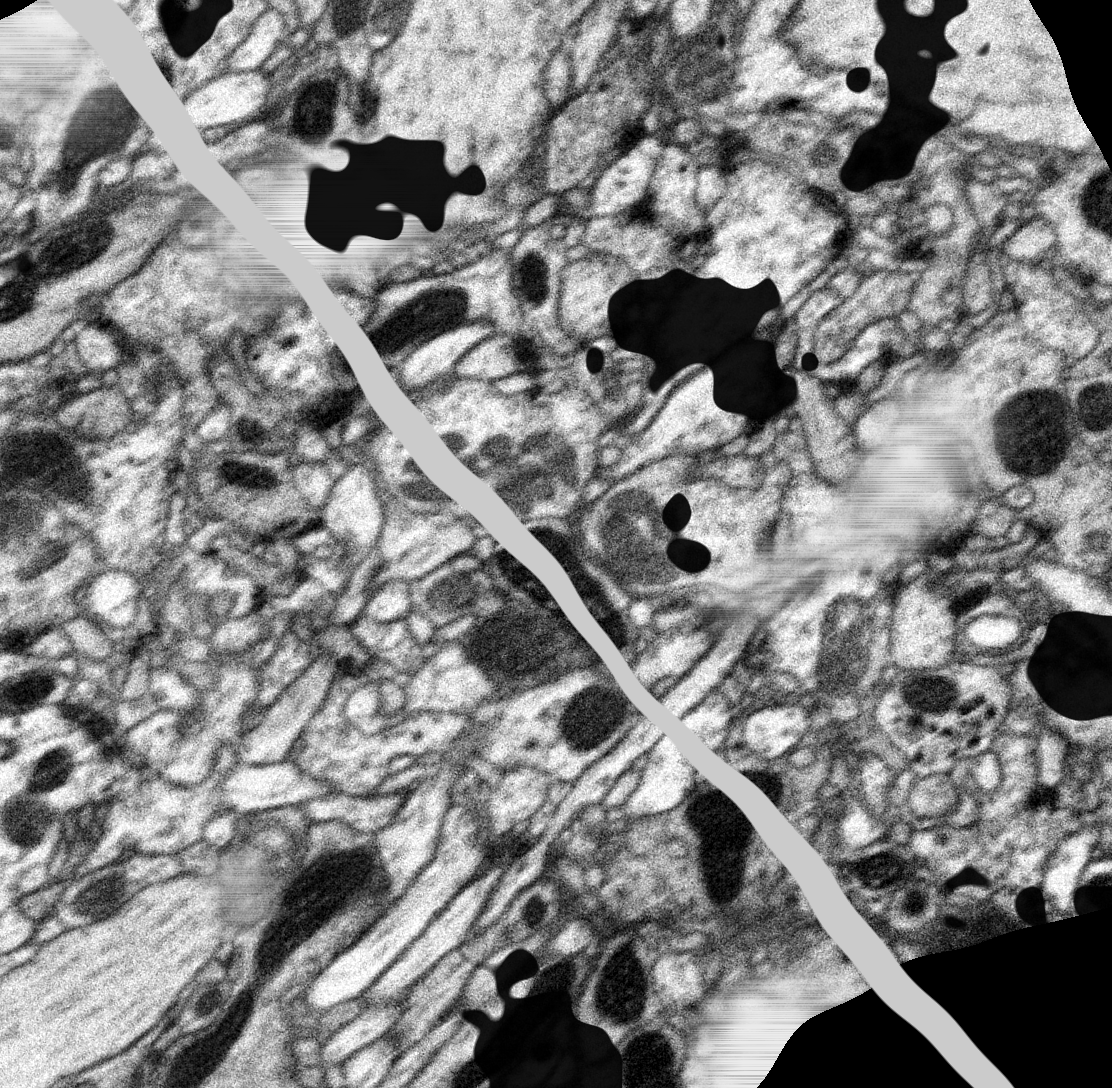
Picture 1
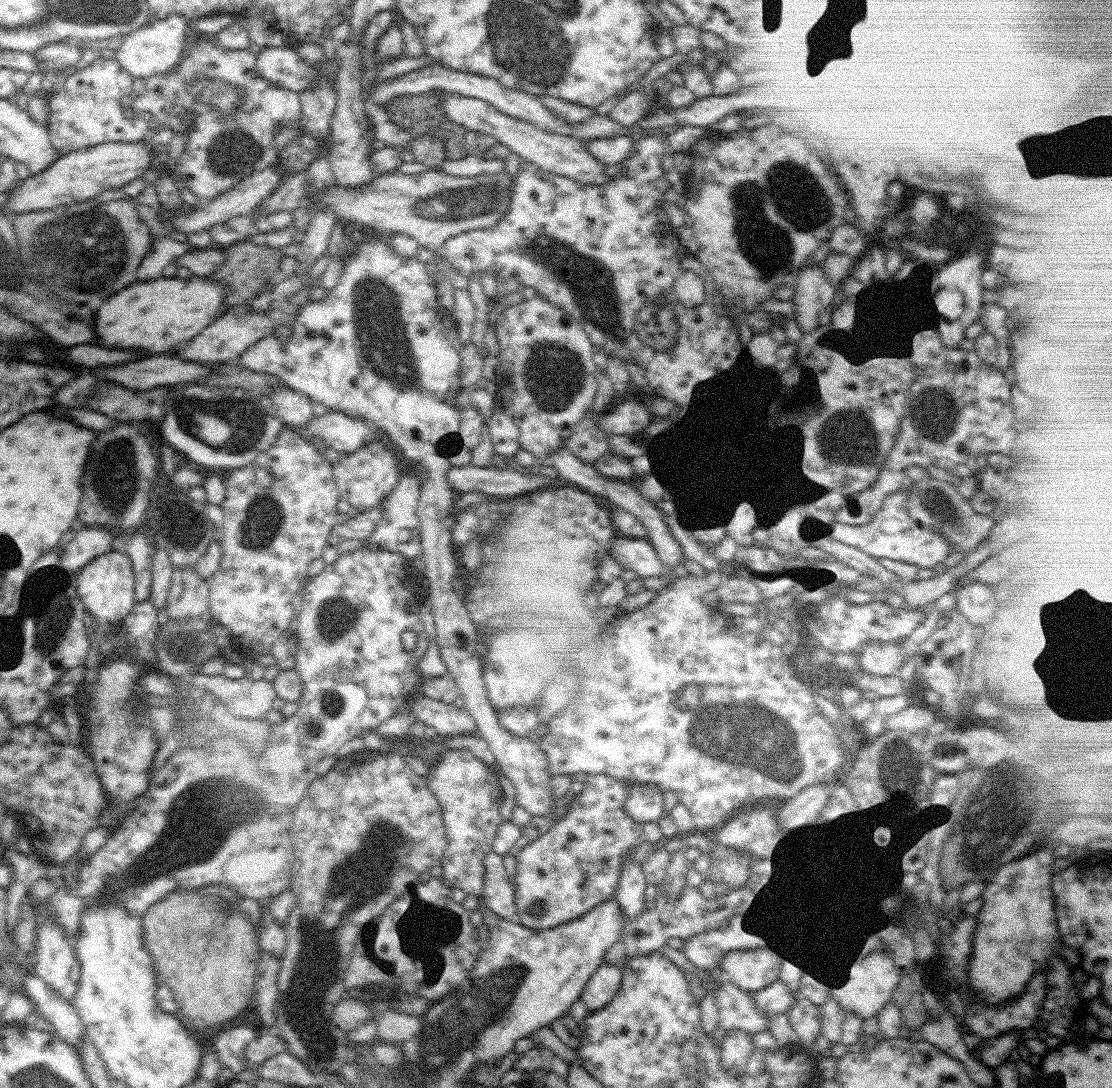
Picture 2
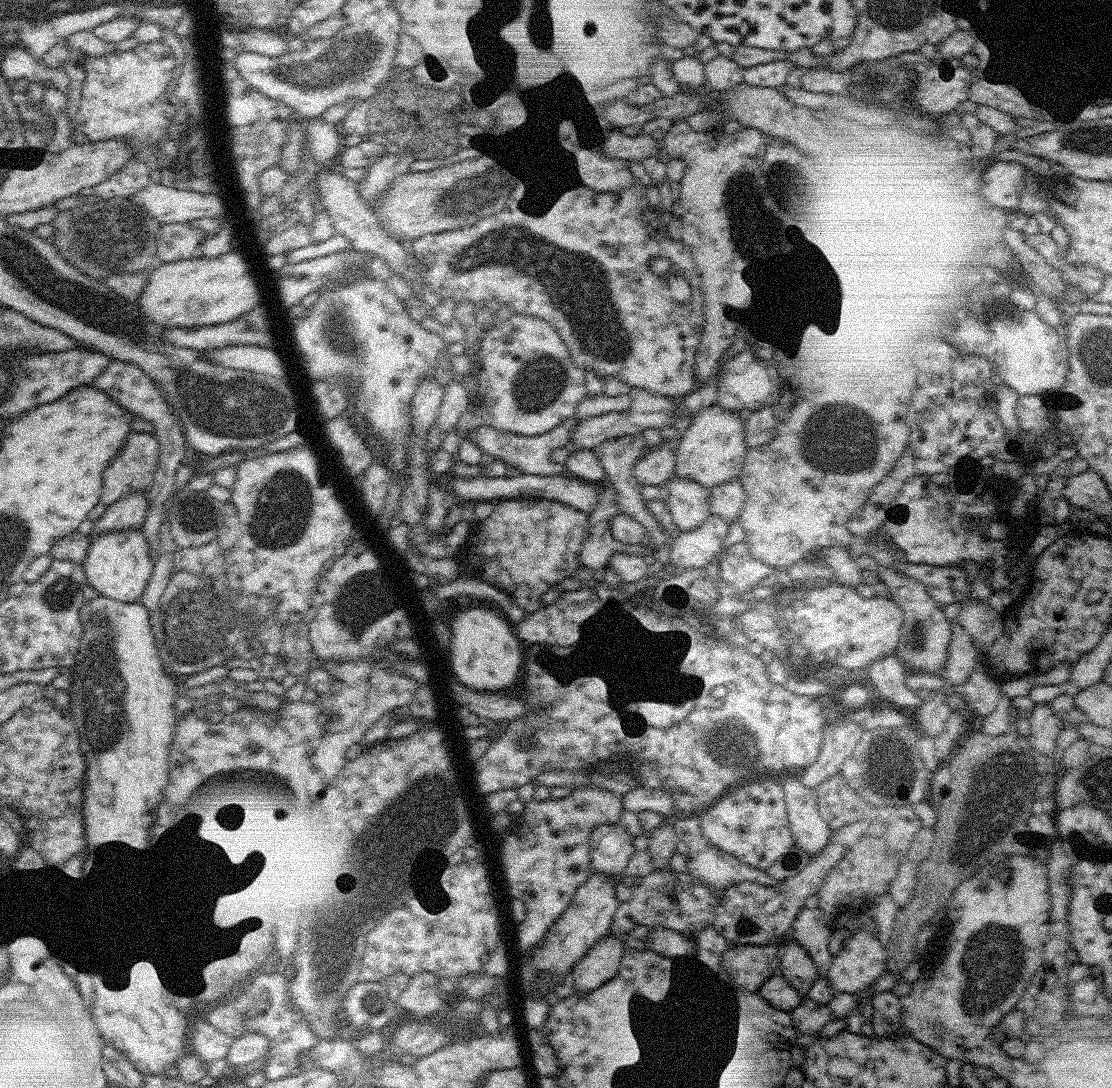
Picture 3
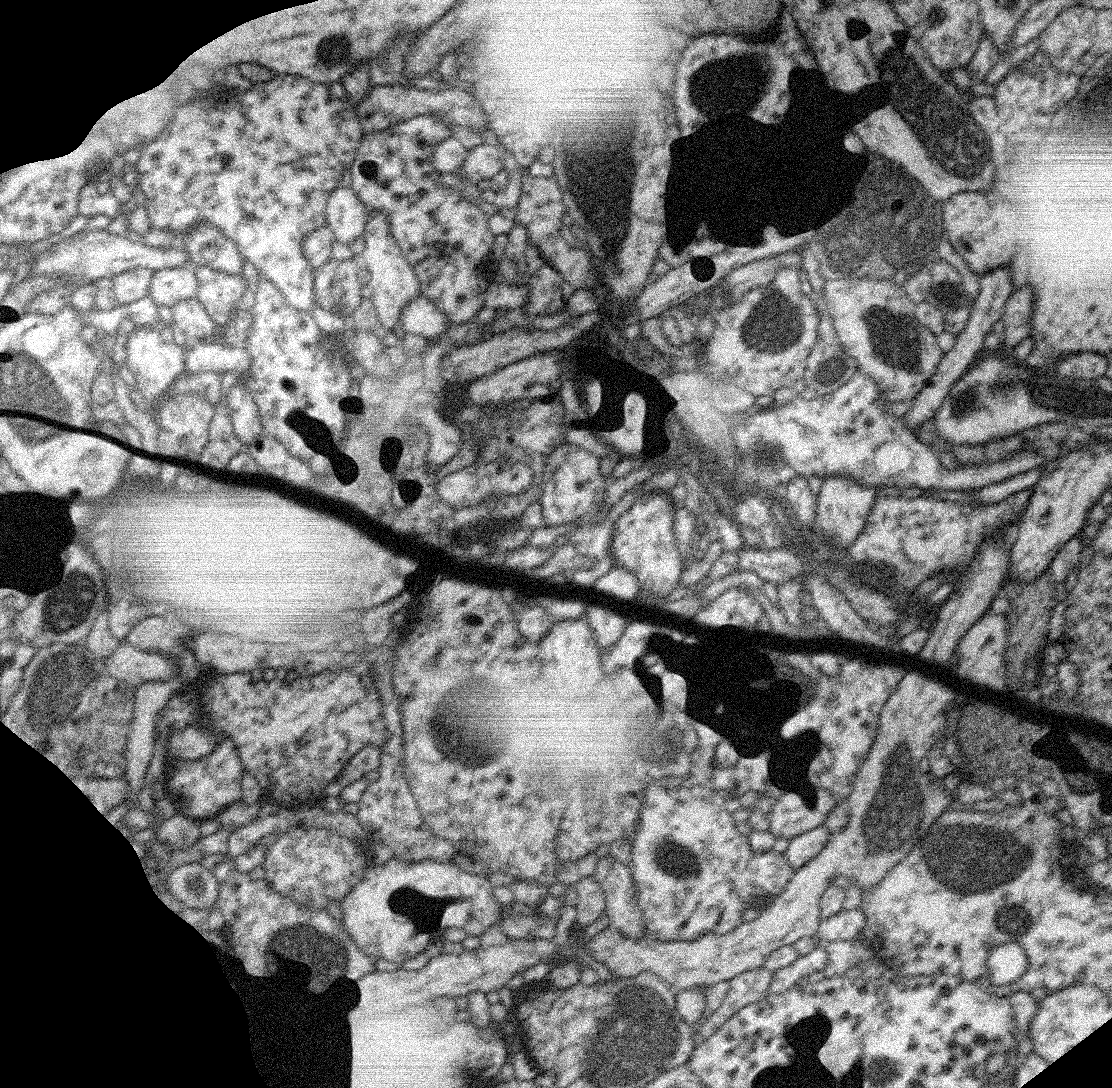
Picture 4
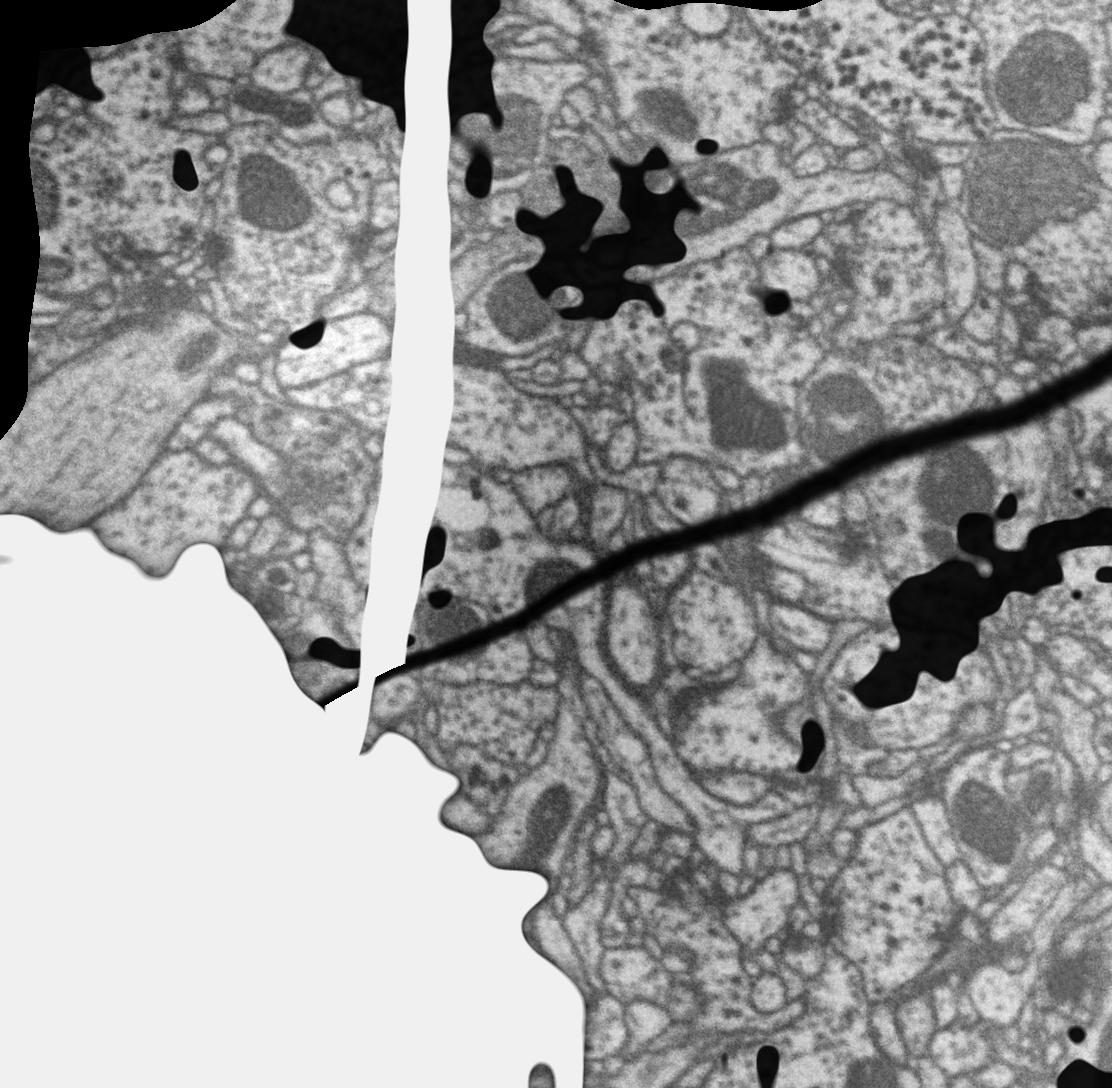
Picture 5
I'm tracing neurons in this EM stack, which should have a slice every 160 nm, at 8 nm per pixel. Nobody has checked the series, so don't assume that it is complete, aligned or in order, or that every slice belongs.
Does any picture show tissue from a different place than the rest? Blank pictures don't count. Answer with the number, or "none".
1

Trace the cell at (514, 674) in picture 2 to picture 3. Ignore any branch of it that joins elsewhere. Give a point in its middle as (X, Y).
(485, 656)

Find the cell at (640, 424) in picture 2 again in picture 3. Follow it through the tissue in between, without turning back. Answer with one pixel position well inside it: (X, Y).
(532, 453)

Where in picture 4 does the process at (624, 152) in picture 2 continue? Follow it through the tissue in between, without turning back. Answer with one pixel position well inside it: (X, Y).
(803, 847)

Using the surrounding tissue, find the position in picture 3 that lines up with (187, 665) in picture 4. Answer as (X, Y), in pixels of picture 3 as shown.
(1036, 651)

